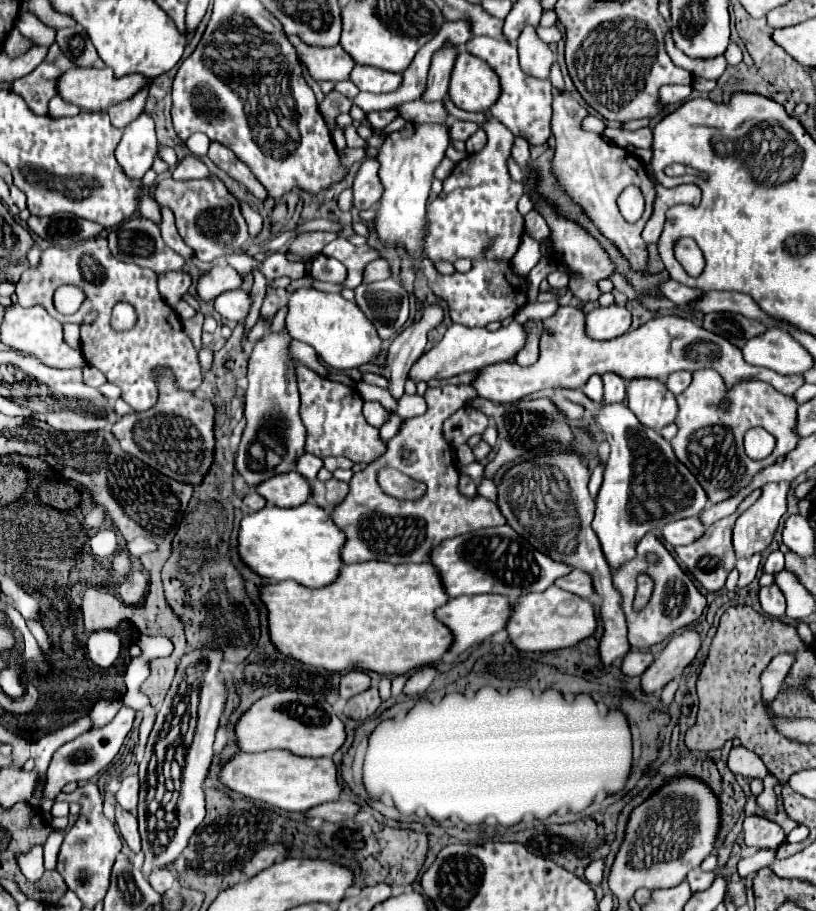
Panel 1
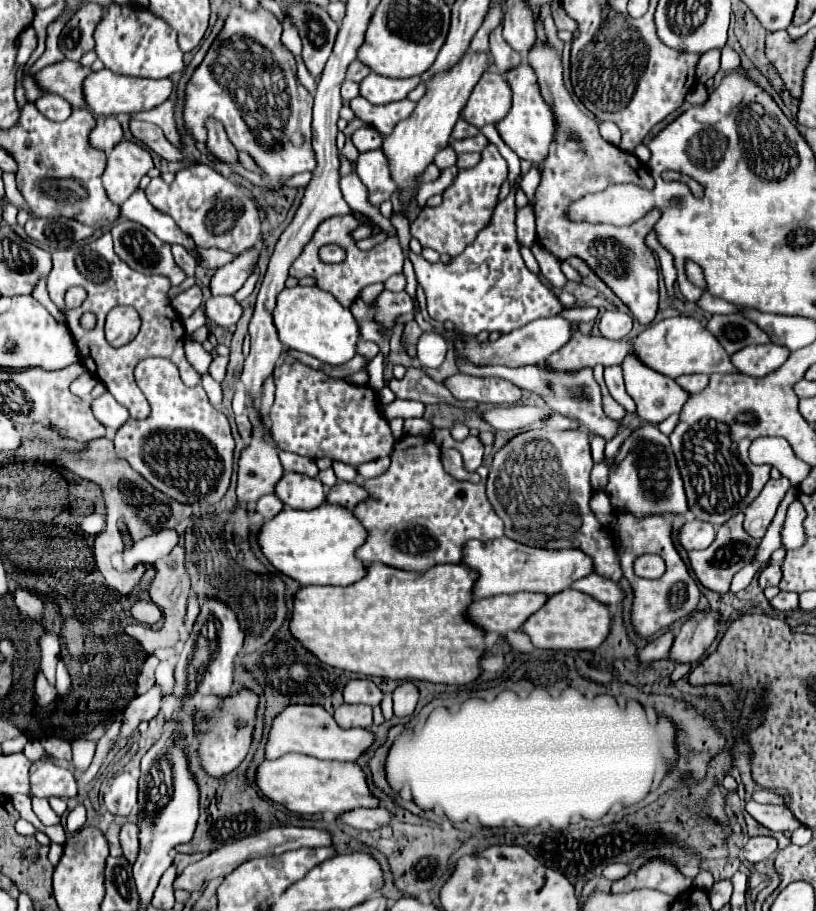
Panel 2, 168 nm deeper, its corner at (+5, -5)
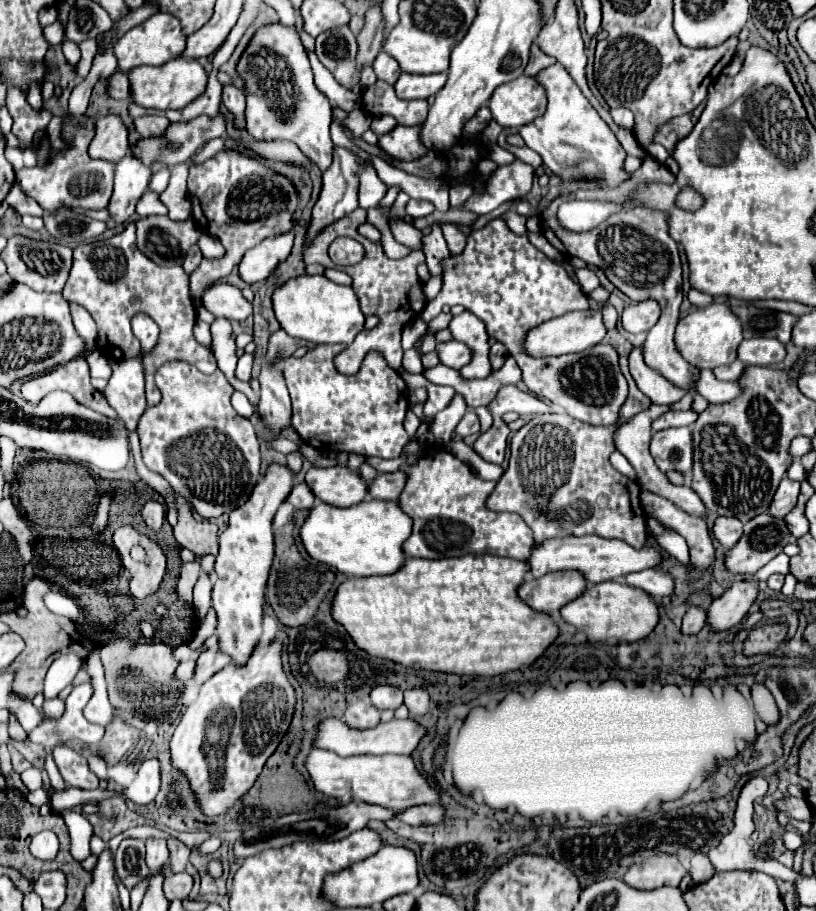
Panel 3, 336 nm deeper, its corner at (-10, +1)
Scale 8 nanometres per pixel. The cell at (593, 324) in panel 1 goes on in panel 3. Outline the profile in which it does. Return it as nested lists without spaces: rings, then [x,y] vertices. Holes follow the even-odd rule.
[[[644,300],[638,302],[634,306],[624,308],[622,314],[622,326],[630,332],[630,334],[638,334],[638,332],[648,332],[660,318],[660,306],[656,300]]]

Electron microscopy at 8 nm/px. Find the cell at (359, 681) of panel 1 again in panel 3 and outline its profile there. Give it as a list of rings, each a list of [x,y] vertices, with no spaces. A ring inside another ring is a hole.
[[[376,686],[370,698],[378,710],[396,710],[402,704],[402,692],[394,686]]]

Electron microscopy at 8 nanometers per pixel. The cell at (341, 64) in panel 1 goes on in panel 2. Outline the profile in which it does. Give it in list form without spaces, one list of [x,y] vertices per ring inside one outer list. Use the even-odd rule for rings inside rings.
[[[353,60],[353,64],[349,64],[349,74],[345,78],[351,82],[361,82],[369,72],[371,70],[365,64],[361,64],[359,60]]]

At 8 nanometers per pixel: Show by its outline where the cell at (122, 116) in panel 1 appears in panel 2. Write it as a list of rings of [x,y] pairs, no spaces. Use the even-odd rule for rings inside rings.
[[[97,116],[97,126],[91,132],[91,142],[99,150],[111,150],[123,138],[123,128],[115,116]]]

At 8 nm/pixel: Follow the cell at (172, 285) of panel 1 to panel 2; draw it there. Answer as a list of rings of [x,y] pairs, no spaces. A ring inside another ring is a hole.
[[[171,246],[171,250],[173,250],[173,258],[175,258],[175,262],[177,262],[177,264],[185,270],[185,274],[187,274],[185,282],[181,282],[179,286],[171,286],[171,290],[169,290],[169,298],[173,300],[177,294],[185,292],[187,288],[191,288],[191,286],[195,284],[195,266],[197,266],[197,262],[195,262],[195,258],[193,258],[183,246]]]

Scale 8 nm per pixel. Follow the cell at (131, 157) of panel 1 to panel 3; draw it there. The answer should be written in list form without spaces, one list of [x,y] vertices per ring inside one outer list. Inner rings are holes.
[[[126,156],[116,164],[114,194],[108,204],[108,214],[112,218],[106,222],[108,228],[122,226],[134,216],[136,202],[146,192],[150,176],[152,176],[150,168],[136,160],[134,156]]]

